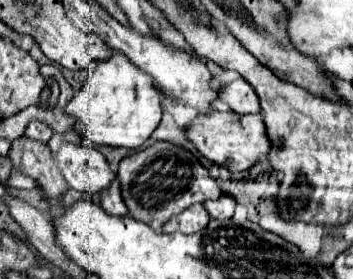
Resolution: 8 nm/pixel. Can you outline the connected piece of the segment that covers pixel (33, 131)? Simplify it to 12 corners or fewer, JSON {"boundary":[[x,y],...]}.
{"boundary":[[39,120],[29,122],[27,136],[47,142],[51,128]]}

